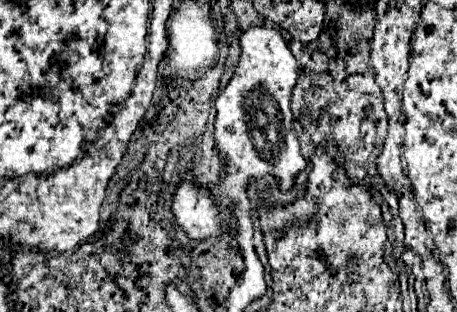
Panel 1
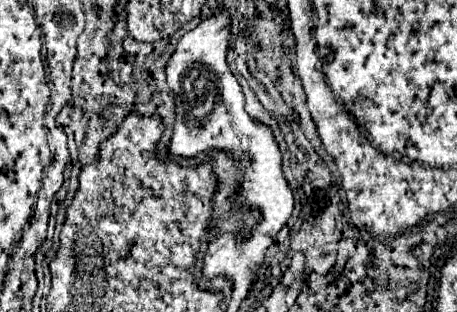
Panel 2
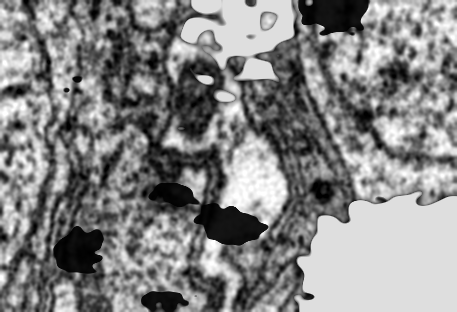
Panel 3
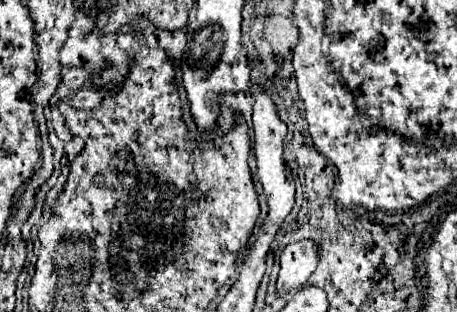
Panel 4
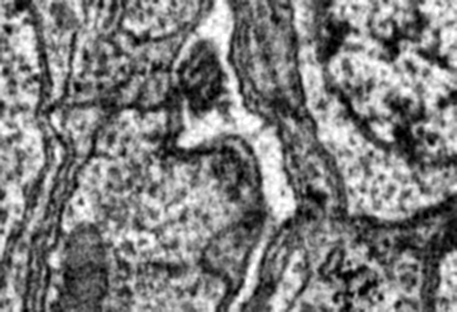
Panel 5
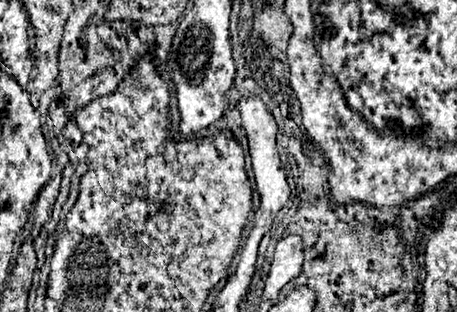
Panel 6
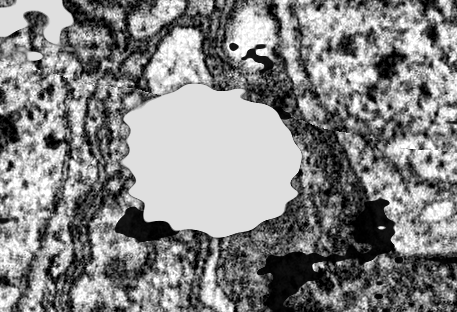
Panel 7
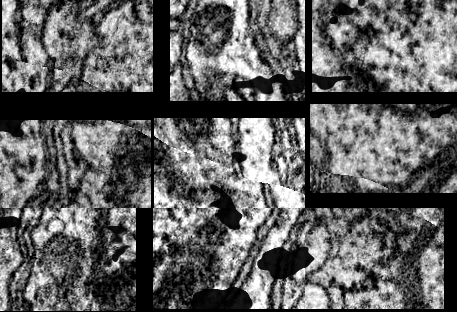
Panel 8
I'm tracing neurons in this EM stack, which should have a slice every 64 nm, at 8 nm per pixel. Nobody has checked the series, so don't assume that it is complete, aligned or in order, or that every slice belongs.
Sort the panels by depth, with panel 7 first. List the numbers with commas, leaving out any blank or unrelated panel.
7, 1, 3, 2, 5, 6, 4, 8

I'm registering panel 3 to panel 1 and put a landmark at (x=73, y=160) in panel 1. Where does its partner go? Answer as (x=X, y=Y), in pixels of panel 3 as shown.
(x=384, y=149)

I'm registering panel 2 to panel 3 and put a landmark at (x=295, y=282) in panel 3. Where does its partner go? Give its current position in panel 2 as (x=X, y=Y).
(x=294, y=293)

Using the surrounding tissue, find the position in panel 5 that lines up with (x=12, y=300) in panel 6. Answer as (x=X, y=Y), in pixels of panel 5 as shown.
(x=4, y=291)

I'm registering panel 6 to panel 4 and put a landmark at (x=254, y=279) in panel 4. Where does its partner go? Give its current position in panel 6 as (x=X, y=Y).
(x=246, y=270)

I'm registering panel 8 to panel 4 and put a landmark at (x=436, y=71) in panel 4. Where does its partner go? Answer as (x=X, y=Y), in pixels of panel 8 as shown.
(x=430, y=53)

